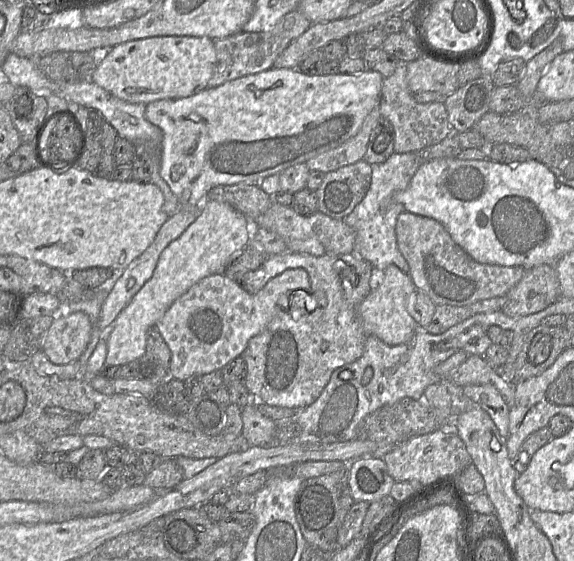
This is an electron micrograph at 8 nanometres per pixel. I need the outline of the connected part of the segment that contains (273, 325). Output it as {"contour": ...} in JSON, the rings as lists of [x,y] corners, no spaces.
{"contour":[[[293,252],[269,256],[262,266],[244,275],[240,285],[248,293],[255,294],[267,282],[289,269],[304,269],[309,276],[310,289],[320,301],[320,306],[312,312],[305,308],[304,290],[296,290],[290,297],[289,308],[278,311],[265,329],[252,337],[243,354],[245,361],[245,376],[243,383],[247,390],[262,402],[290,409],[304,409],[312,404],[328,384],[332,373],[339,367],[358,360],[364,350],[366,334],[358,316],[358,306],[362,300],[374,289],[374,281],[380,278],[380,272],[374,271],[370,263],[357,256],[354,252],[344,255],[313,256]]]}

